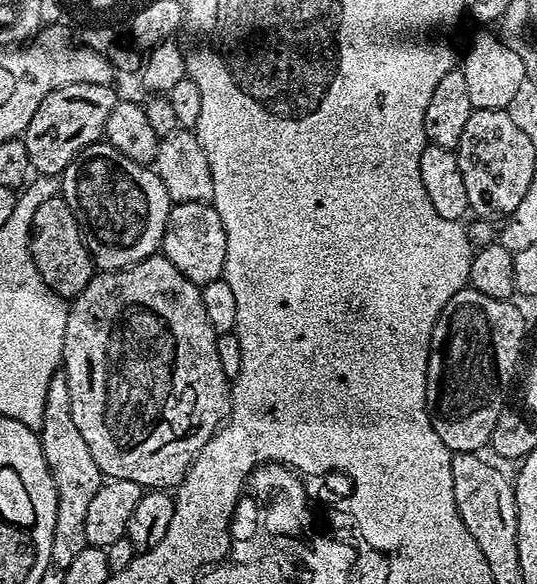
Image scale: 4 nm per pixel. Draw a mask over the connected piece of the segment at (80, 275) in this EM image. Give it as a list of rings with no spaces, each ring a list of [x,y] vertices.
[[[60,195],[39,203],[33,220],[33,230],[29,232],[29,250],[39,275],[43,275],[43,283],[47,283],[51,291],[63,298],[78,297],[83,287],[87,287],[87,283],[93,278],[93,256],[89,254],[89,249],[85,245],[81,224],[75,219],[64,197]]]

